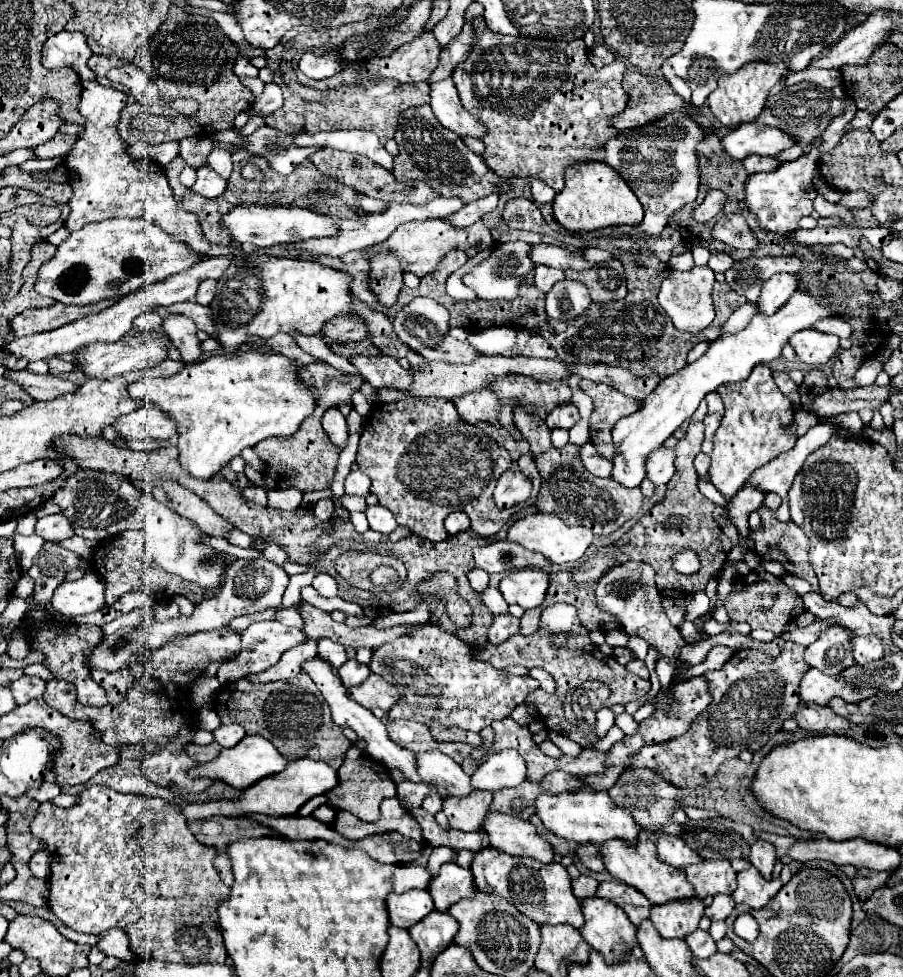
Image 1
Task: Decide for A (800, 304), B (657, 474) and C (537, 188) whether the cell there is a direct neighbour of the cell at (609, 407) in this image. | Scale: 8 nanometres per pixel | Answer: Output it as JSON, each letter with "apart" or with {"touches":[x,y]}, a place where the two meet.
{"A":{"touches":[615,424]},"B":"apart","C":"apart"}

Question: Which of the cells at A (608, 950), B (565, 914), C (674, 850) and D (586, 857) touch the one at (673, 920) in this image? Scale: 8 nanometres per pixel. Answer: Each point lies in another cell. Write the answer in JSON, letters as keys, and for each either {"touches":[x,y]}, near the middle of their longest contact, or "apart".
{"A":"apart","B":"apart","C":"apart","D":"apart"}

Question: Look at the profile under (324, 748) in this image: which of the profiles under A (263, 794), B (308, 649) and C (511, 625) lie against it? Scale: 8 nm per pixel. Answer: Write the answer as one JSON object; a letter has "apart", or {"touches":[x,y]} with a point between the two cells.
{"A":{"touches":[317,758]},"B":{"touches":[274,680]},"C":"apart"}

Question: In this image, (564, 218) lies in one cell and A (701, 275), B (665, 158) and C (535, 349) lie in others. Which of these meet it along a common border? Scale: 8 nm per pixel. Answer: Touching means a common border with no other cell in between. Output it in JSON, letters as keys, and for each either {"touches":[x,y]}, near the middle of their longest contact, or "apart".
{"A":"apart","B":{"touches":[629,189]},"C":"apart"}

